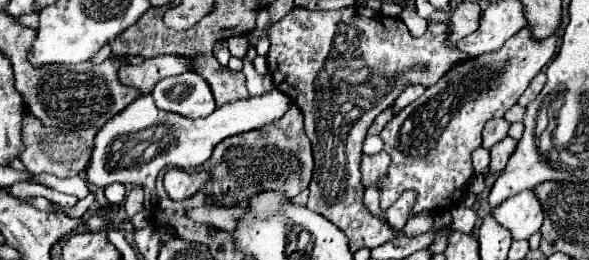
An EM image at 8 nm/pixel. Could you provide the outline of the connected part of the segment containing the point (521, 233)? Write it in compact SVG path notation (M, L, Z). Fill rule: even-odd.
M531 189L505 199L491 211L491 215L499 225L509 229L513 241L529 239L533 233L539 231L543 223L541 205L537 203L537 197L533 197Z

